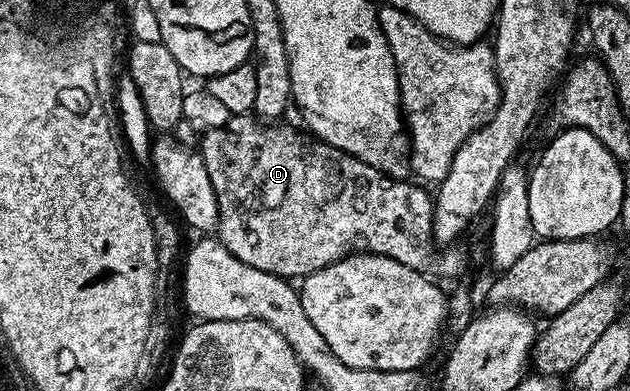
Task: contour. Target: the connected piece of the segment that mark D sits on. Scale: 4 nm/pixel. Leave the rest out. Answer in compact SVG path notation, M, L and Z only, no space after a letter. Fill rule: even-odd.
M253 115L231 116L224 126L216 126L216 130L208 130L201 133L202 148L200 155L204 166L208 170L208 178L212 182L212 190L218 199L218 214L216 217L216 239L223 244L240 262L252 266L256 270L270 272L274 276L283 278L295 278L294 276L306 276L317 274L324 266L343 256L351 254L369 254L371 256L387 256L412 270L426 274L434 274L438 271L442 276L462 276L466 272L466 256L458 249L458 246L450 246L445 249L443 256L434 253L436 241L434 239L434 201L431 193L426 193L421 183L409 184L409 179L387 176L381 168L374 168L368 162L364 162L355 156L349 156L330 144L315 143L315 148L306 148L302 136L294 128L289 128L286 122L259 122Z

